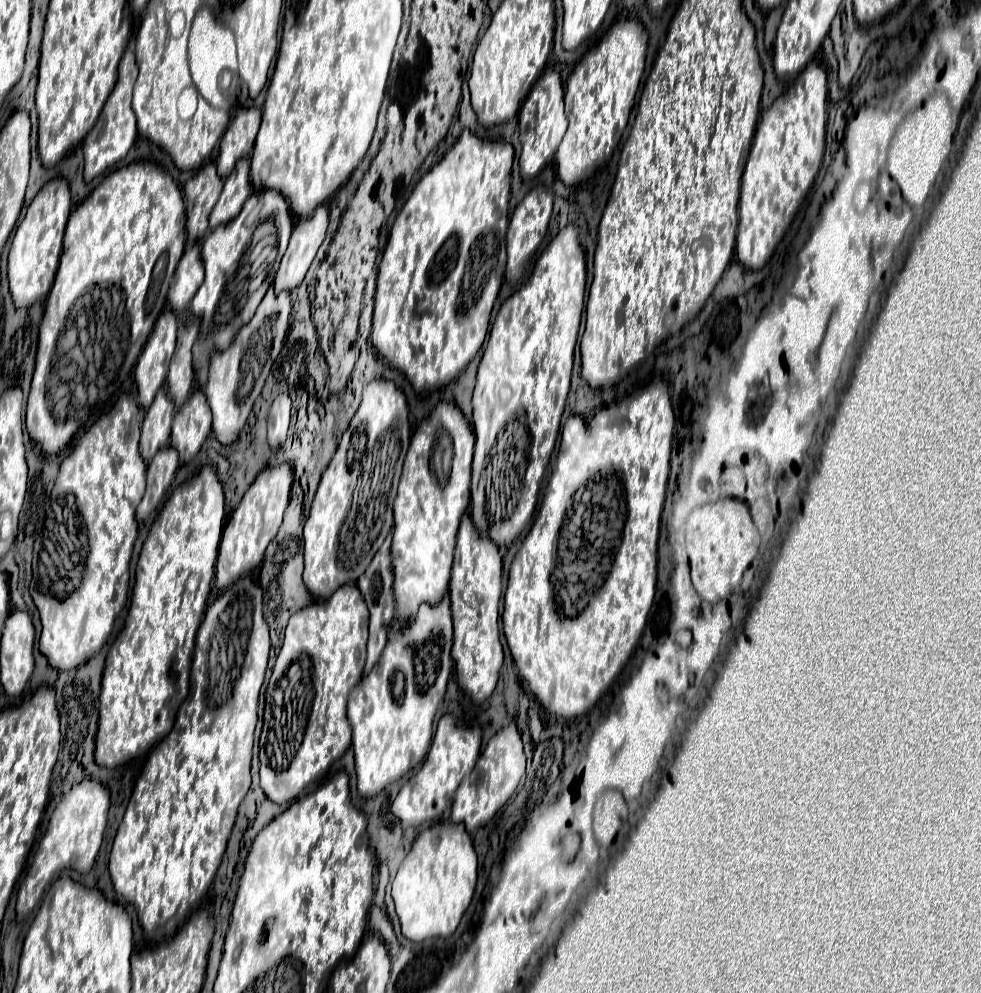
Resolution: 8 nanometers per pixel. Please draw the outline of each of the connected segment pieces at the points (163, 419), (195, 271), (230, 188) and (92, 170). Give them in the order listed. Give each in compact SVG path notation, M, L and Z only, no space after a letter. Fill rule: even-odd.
M161 387L157 399L147 409L141 427L141 453L145 461L149 461L155 455L155 451L169 443L173 413L175 405L167 393L167 387Z
M195 243L187 247L185 255L181 257L177 271L173 275L171 287L168 291L168 304L175 313L183 313L193 295L197 293L197 287L203 283L203 263L201 263L201 245Z
M249 159L237 161L231 175L225 179L221 197L209 215L209 227L215 229L221 223L231 221L243 207L245 199L251 195L251 177L249 177Z
M133 41L129 43L121 63L119 63L119 79L117 79L117 85L113 89L113 93L109 95L95 127L89 131L89 135L85 137L82 143L82 150L84 155L84 180L89 183L93 181L97 175L101 175L105 169L109 169L111 165L115 165L117 161L121 161L127 151L131 149L135 137L137 137L137 125L135 125L135 115L131 111L131 91L133 91L133 85L135 85L135 79L137 79L137 73L139 73L139 67L137 67L137 61L135 61L135 49L133 49Z

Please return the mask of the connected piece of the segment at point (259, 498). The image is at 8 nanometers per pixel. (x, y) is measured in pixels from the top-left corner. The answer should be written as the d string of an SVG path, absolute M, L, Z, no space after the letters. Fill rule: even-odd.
M281 463L271 469L263 469L253 485L247 489L243 495L241 503L237 509L231 513L221 545L219 545L219 557L217 557L217 567L215 567L215 584L217 587L229 587L235 583L239 577L245 573L257 569L263 561L263 553L267 545L273 541L277 535L277 529L281 525L283 513L289 503L289 493L291 493L291 483L293 483L293 469L289 463Z

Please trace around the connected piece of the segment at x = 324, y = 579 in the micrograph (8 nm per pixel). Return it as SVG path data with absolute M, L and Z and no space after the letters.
M353 429L343 433L337 447L335 457L331 459L329 467L325 469L321 477L309 517L305 521L305 531L303 531L303 541L305 541L305 573L303 573L303 583L311 591L313 597L317 599L329 599L333 591L339 587L337 585L337 537L339 529L347 517L347 511L351 507L351 495L357 485L357 481L351 477L351 469L347 463L347 451L349 451L349 441L353 437Z

